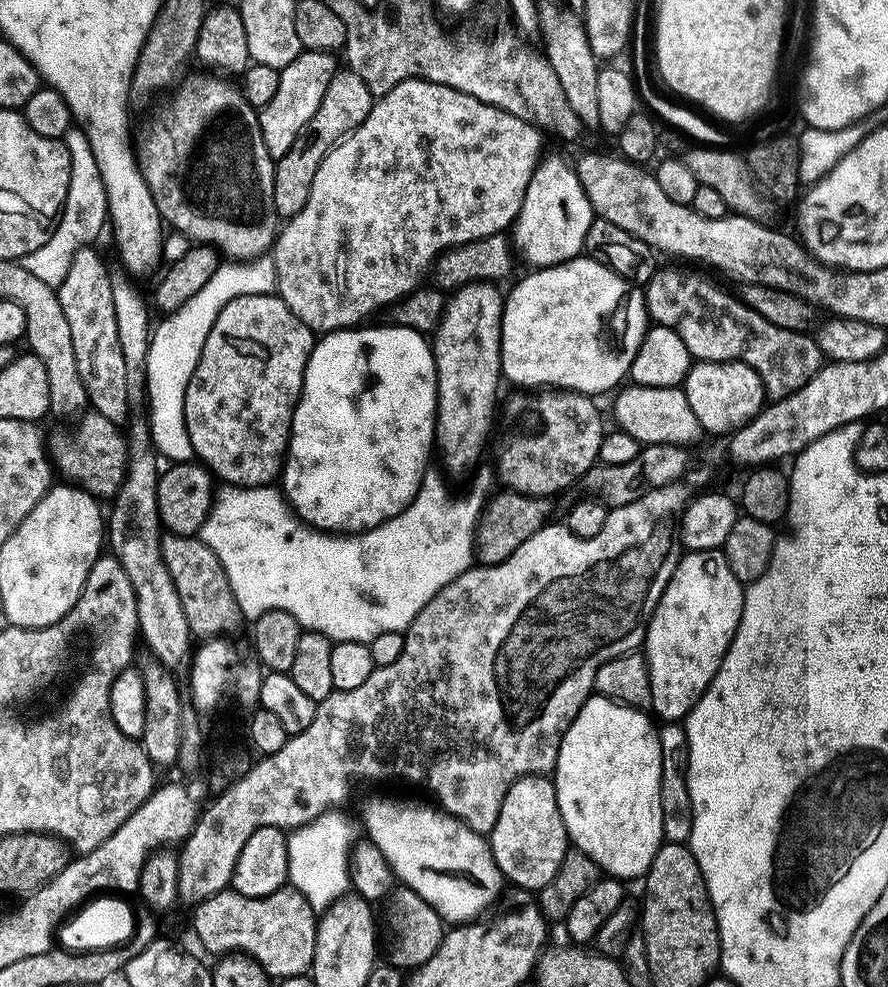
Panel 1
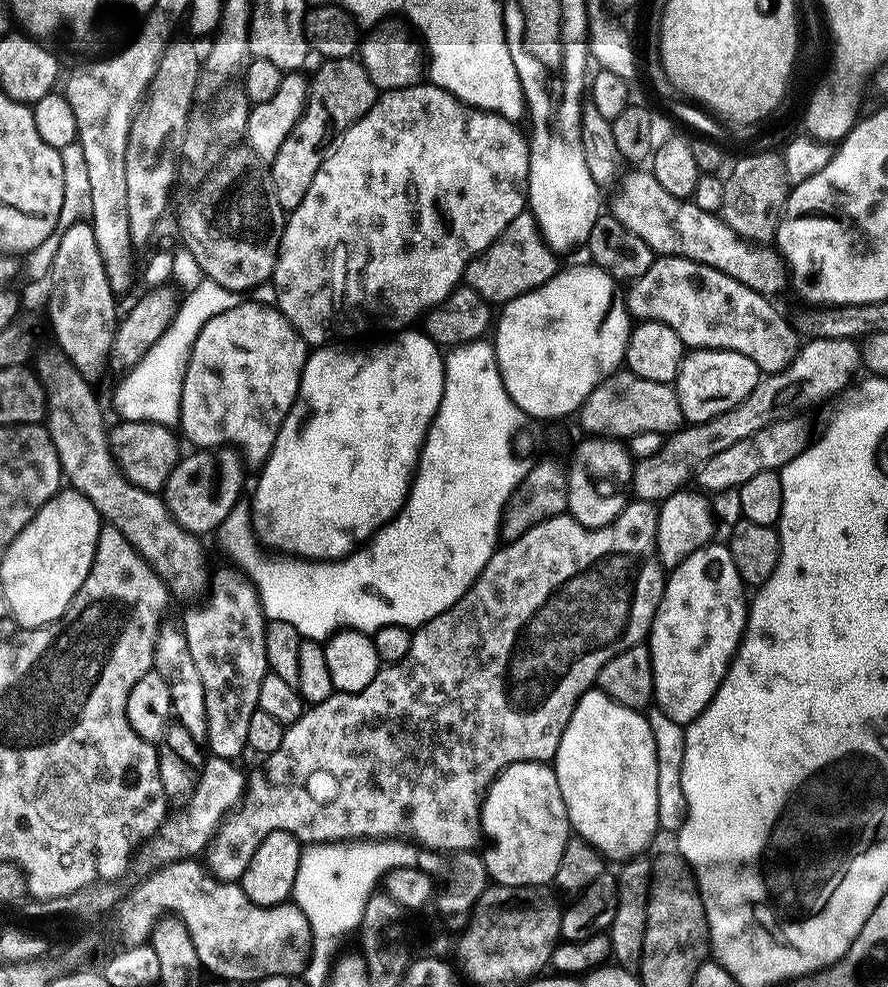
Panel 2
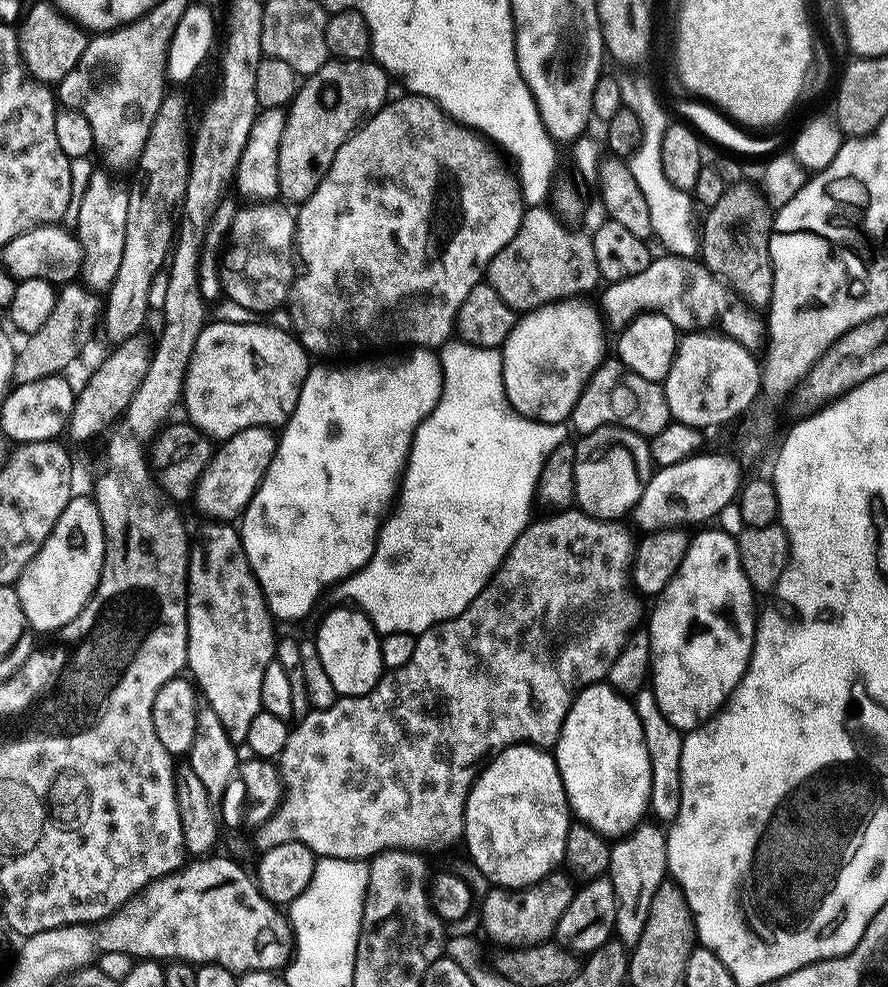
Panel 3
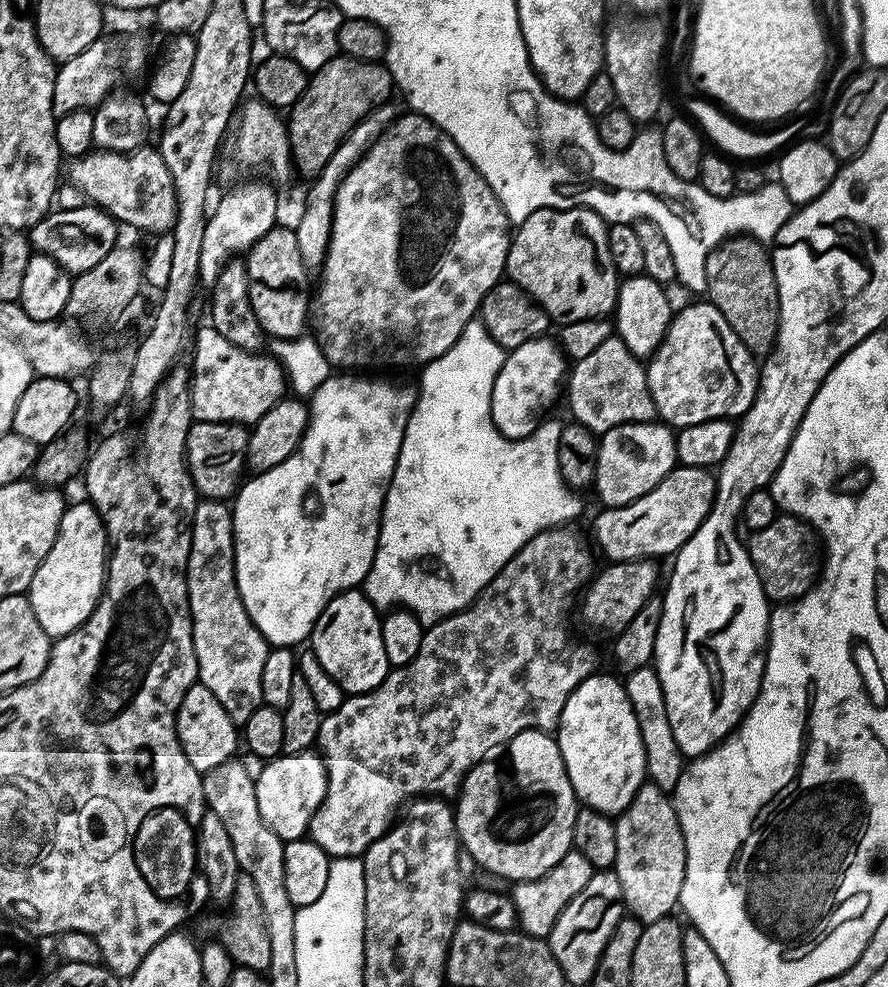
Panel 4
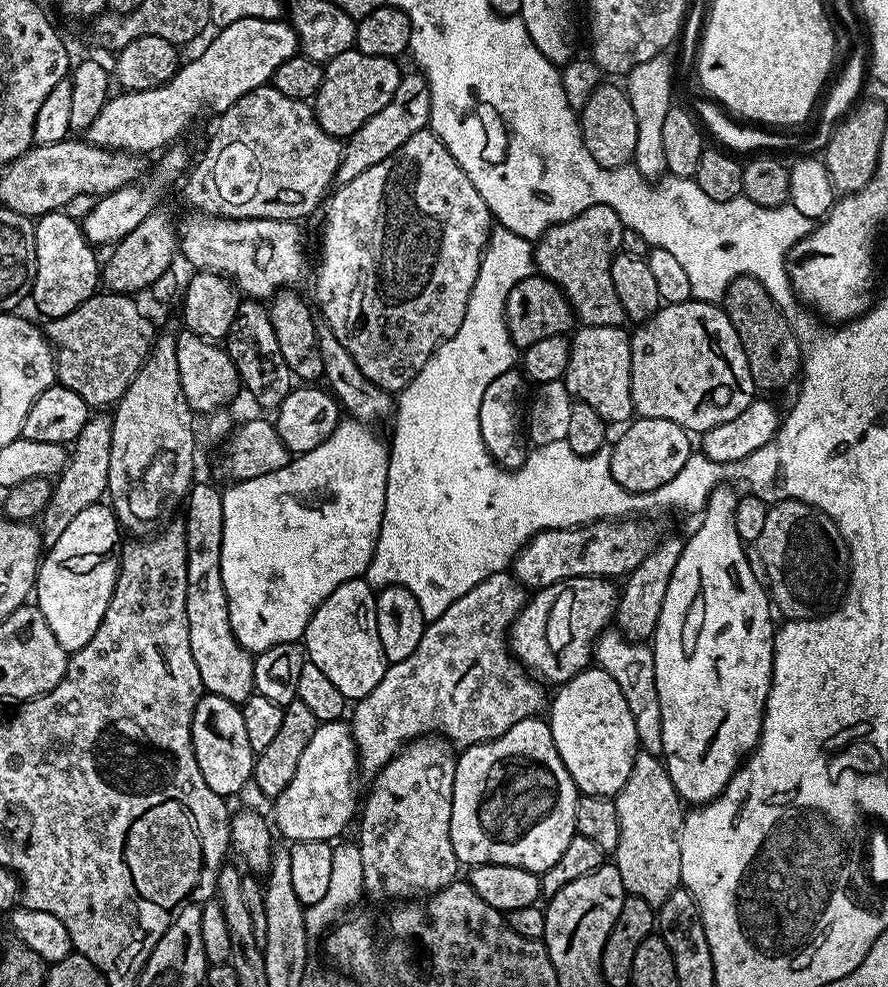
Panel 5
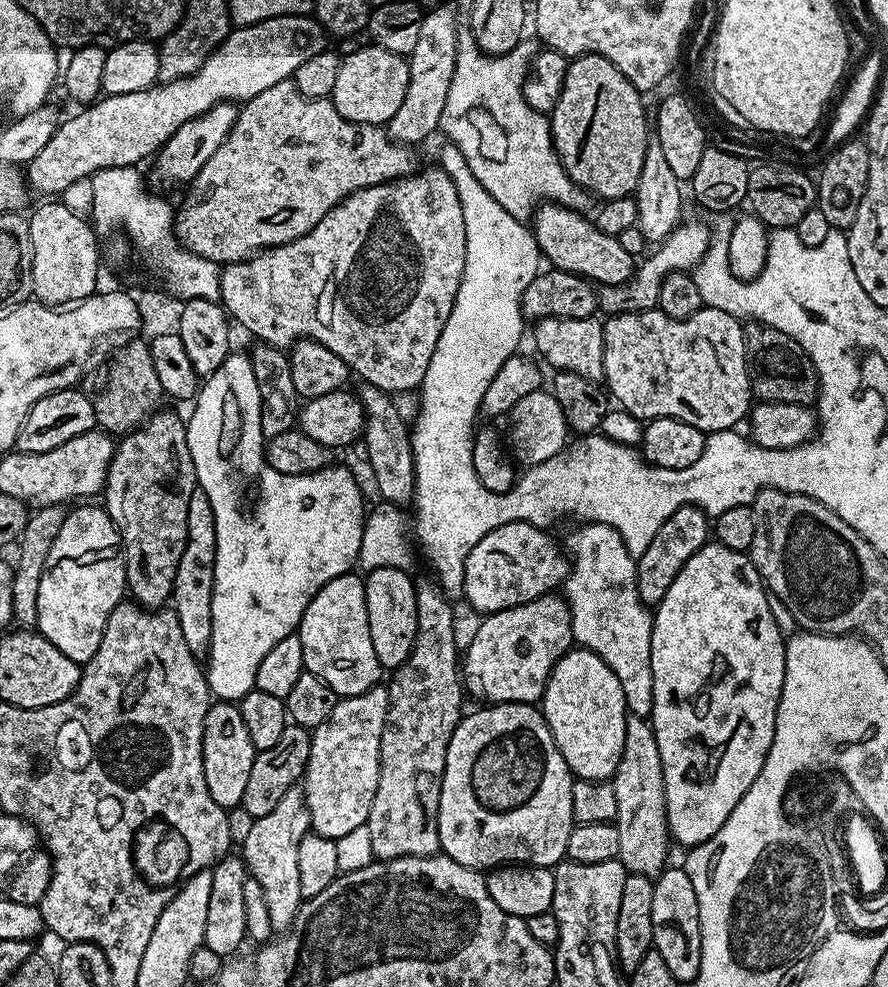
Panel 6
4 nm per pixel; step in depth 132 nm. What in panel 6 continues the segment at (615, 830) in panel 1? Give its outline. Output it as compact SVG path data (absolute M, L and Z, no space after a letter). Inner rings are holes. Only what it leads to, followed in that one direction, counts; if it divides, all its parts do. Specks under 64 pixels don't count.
M573 647L552 667L542 697L544 720L573 777L611 780L626 742L628 707L614 670L589 648Z

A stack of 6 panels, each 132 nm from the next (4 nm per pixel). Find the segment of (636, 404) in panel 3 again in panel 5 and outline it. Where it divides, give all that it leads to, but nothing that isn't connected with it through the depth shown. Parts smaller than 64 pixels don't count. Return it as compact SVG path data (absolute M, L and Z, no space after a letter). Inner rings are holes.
M590 326L577 327L570 336L568 365L563 382L573 401L590 406L609 426L623 425L634 416L630 394L630 346L631 335L623 327Z

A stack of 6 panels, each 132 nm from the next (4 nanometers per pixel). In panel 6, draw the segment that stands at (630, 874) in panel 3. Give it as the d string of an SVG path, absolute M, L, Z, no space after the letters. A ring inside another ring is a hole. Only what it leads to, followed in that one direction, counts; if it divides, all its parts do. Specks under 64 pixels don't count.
M629 715L622 758L611 782L614 794L618 794L618 814L614 821L619 839L618 859L629 873L655 878L669 863L670 833L668 821L664 818L666 794L662 778L662 758L658 754L654 730L645 717Z

